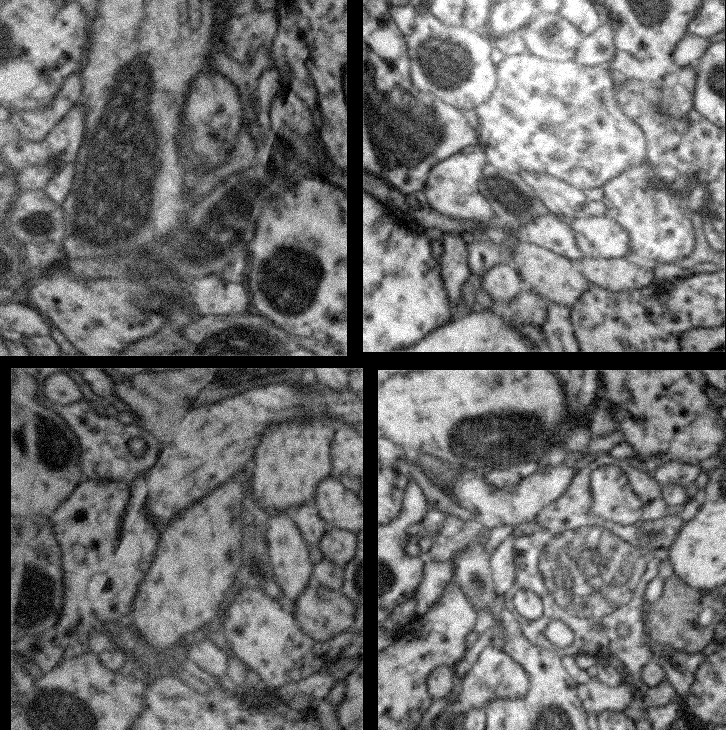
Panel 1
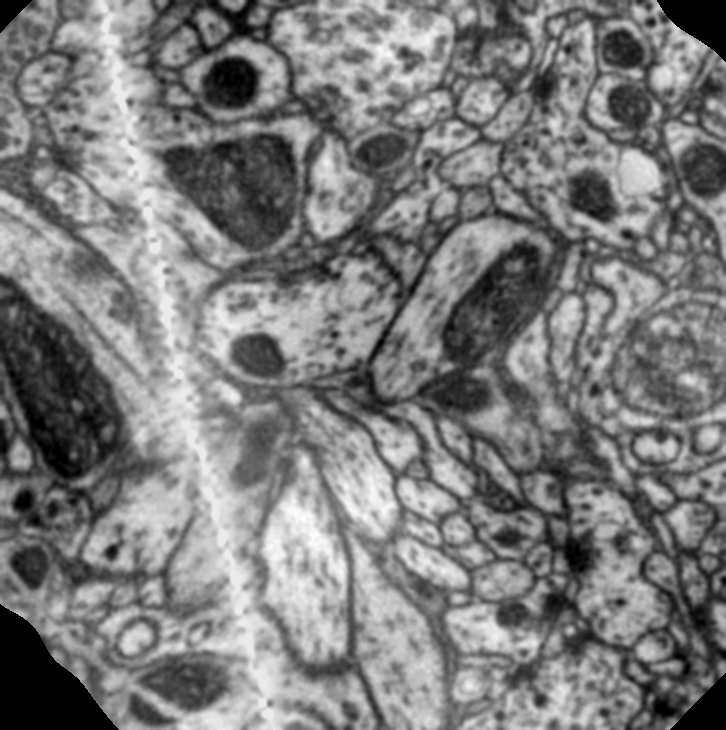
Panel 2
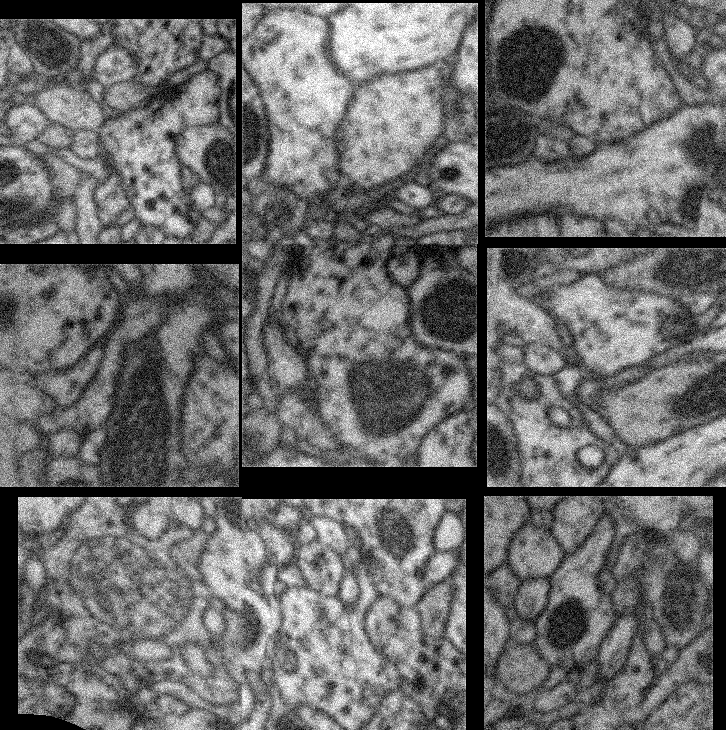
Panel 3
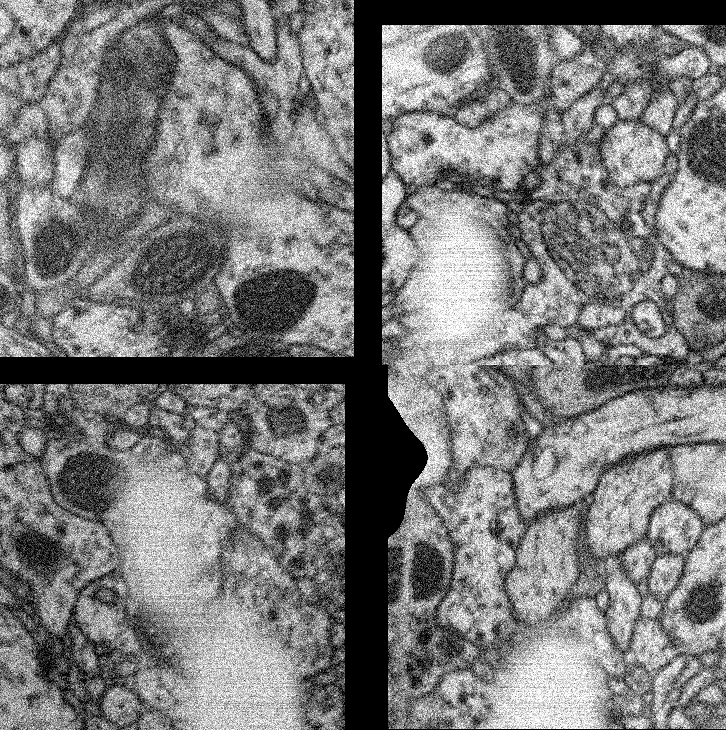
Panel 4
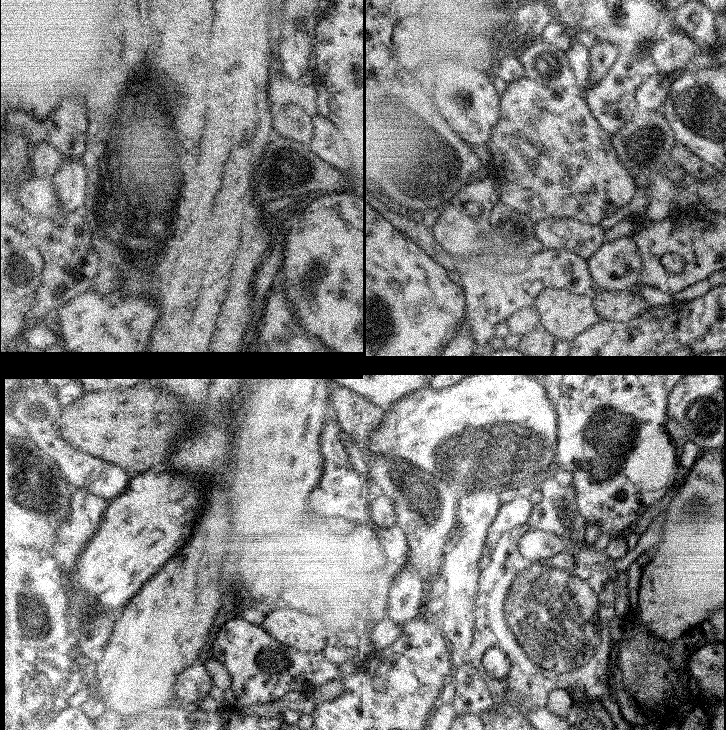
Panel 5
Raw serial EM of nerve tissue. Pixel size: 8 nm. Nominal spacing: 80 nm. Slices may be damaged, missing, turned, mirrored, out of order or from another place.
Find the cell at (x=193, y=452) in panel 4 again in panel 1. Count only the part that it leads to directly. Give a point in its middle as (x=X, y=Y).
(x=551, y=37)

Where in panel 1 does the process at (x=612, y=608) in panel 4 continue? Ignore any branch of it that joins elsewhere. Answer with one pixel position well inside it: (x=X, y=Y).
(x=288, y=553)

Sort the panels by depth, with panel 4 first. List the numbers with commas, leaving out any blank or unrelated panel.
4, 3, 1, 2, 5

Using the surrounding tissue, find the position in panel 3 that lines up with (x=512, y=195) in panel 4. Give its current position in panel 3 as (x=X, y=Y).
(x=48, y=537)

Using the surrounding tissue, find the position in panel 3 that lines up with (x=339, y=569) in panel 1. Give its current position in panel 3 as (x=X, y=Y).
(x=535, y=619)

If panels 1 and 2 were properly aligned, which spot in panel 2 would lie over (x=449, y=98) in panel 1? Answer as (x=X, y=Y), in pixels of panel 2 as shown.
(x=261, y=108)

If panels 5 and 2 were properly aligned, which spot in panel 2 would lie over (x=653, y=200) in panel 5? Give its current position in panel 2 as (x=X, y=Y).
(x=469, y=22)

